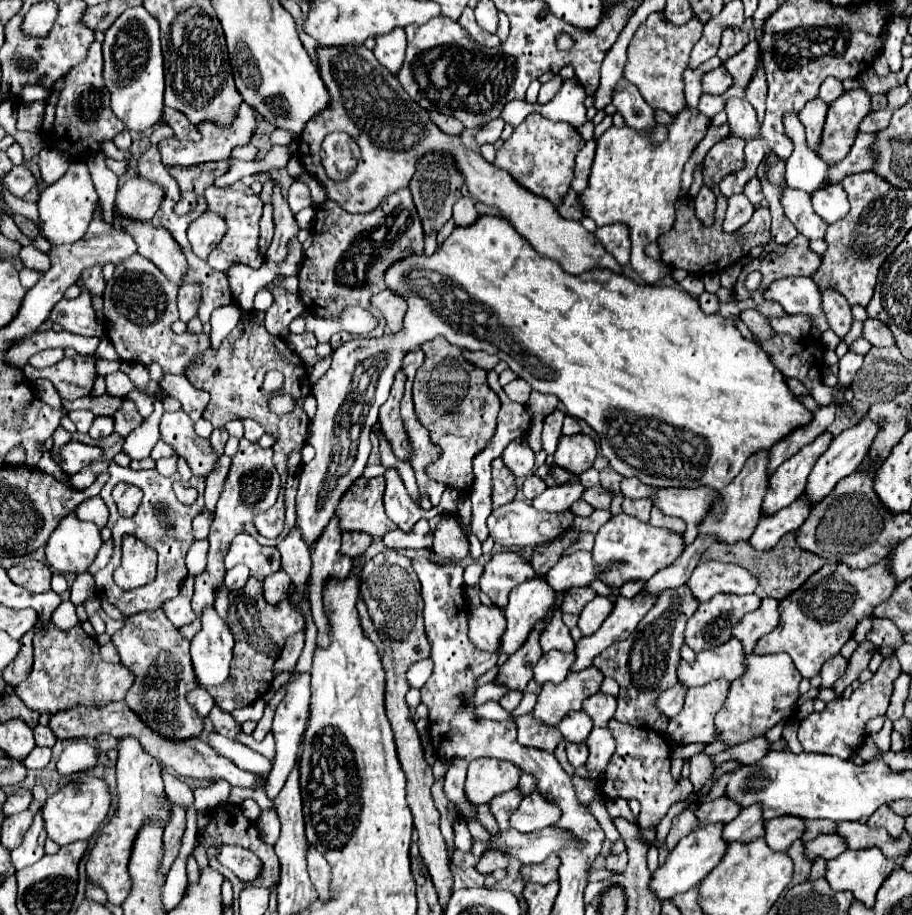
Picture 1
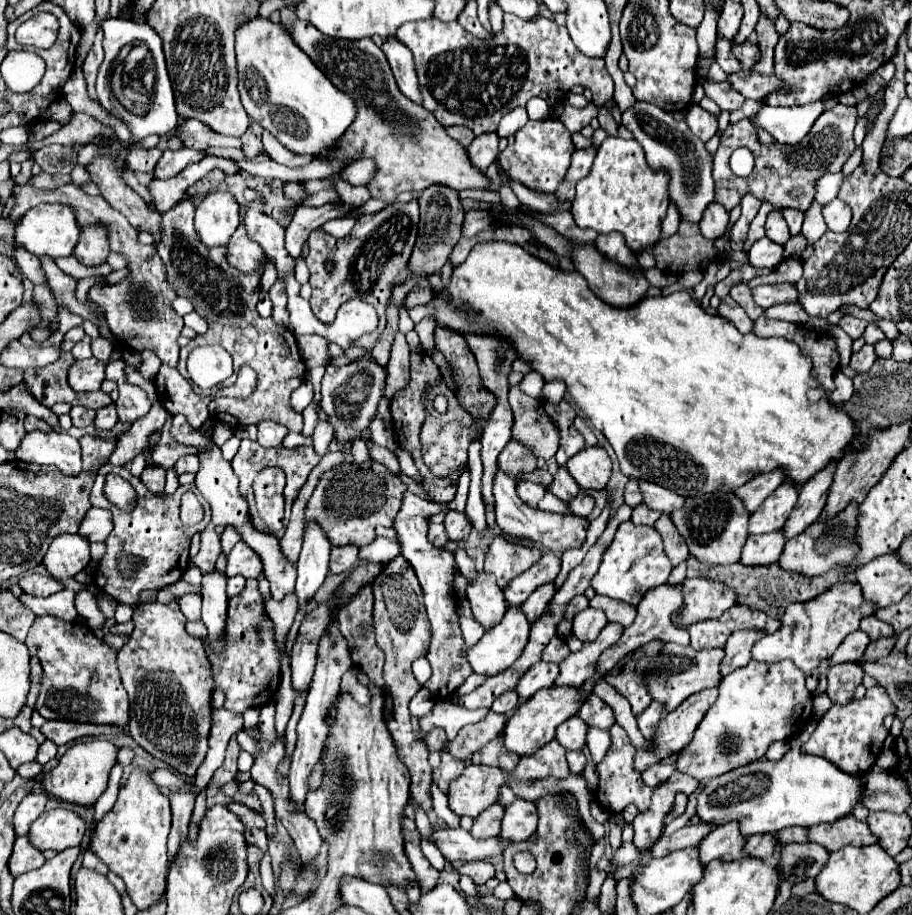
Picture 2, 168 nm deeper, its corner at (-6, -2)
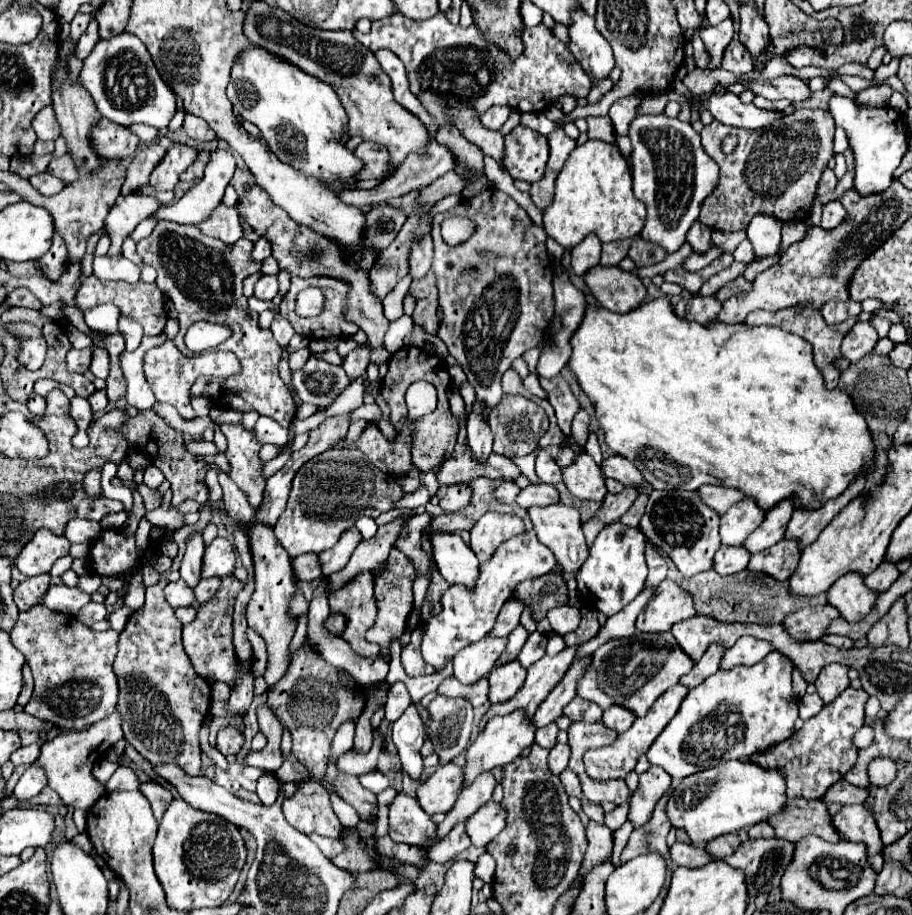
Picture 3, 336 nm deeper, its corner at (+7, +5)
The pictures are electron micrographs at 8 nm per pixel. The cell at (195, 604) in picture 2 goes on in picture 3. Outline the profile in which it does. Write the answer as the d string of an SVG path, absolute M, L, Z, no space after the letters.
M182 579L176 581L176 583L168 583L166 589L164 589L164 593L166 593L166 601L174 609L178 609L178 607L190 607L196 601L194 599L194 591L190 591L190 587L186 587L186 583L182 583Z

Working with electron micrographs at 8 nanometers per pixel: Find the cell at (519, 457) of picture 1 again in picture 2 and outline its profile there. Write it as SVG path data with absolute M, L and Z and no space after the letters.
M517 386L509 392L509 404L513 408L513 438L533 450L535 456L549 460L559 448L559 430L553 419L543 410L539 400L519 392Z

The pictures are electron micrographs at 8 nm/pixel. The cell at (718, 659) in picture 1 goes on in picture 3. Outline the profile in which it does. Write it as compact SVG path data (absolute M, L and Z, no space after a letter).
M638 631L632 637L612 639L602 647L598 647L592 653L592 667L598 671L598 681L602 683L602 691L614 695L618 705L624 705L638 717L644 717L662 693L678 685L680 677L694 667L694 661L682 651L682 647L678 645L678 641L670 631L662 635L650 635Z

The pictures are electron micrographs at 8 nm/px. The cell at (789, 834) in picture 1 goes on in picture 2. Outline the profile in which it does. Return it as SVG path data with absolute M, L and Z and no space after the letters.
M755 834L751 838L747 838L747 846L745 846L745 854L759 858L759 860L767 860L773 854L773 846L777 844L775 836L771 834Z

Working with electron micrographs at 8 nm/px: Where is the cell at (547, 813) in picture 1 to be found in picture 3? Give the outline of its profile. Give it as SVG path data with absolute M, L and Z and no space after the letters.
M496 801L482 805L466 821L466 833L470 835L472 845L476 847L486 847L504 827L506 827L506 809L502 803Z

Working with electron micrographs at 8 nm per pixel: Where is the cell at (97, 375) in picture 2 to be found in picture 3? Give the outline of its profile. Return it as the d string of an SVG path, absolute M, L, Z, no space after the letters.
M70 349L66 355L66 367L72 373L86 373L90 367L92 349Z

